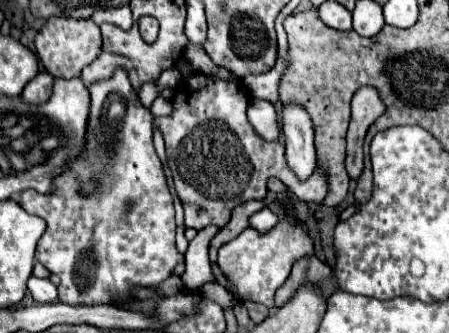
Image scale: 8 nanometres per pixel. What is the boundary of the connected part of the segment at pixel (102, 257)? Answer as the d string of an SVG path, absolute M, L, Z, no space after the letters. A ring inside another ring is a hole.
M116 69L110 79L96 81L88 87L92 105L90 105L90 123L86 135L86 149L82 157L76 159L68 173L60 175L54 183L54 193L40 195L34 189L20 193L20 205L46 221L48 229L38 241L36 259L54 275L60 277L58 295L62 303L68 305L98 305L98 303L114 303L130 297L134 285L154 287L168 279L178 263L184 257L178 253L174 243L174 203L166 185L166 177L160 165L160 159L152 145L152 113L140 103L136 91L128 81L128 73L124 69ZM108 97L118 97L126 105L124 117L118 119L116 127L108 125L108 147L106 139L106 123L102 123L106 115Z

